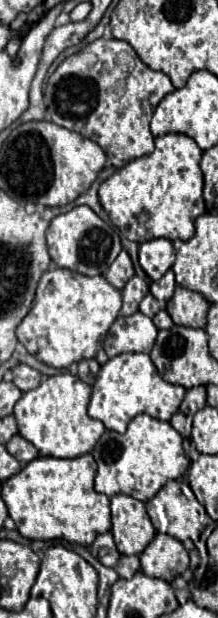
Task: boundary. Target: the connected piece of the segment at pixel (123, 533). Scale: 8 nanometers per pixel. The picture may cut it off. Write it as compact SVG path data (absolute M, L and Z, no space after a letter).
M117 494L111 498L111 516L111 534L115 536L117 550L121 554L141 554L155 536L145 504L133 496Z

